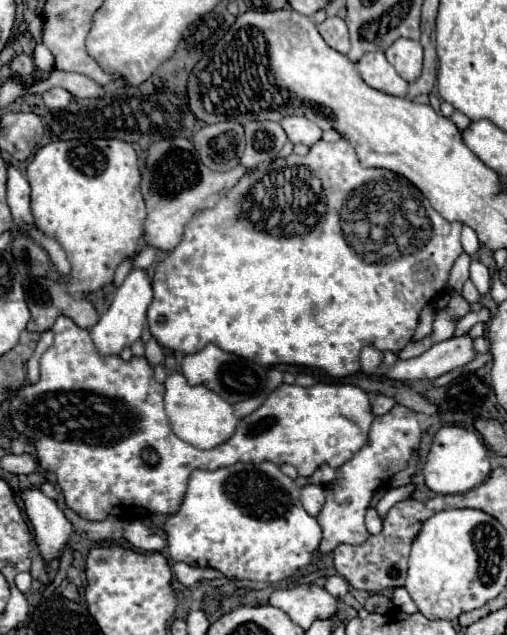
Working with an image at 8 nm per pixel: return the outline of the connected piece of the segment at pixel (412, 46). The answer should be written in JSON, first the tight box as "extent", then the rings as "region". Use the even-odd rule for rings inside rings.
{"extent":[385,37,423,83],"region":[[[401,37],[385,51],[385,57],[405,81],[411,83],[421,75],[423,47],[419,41]]]}

